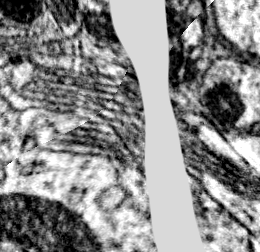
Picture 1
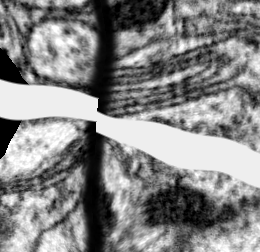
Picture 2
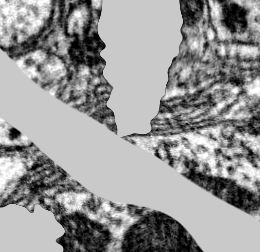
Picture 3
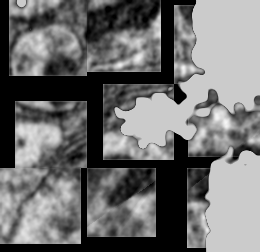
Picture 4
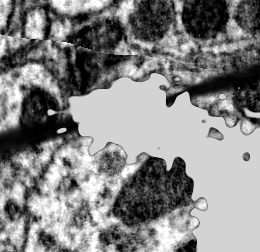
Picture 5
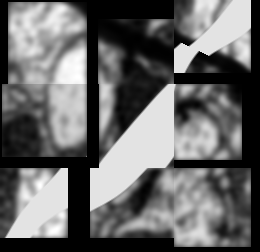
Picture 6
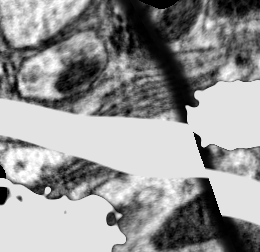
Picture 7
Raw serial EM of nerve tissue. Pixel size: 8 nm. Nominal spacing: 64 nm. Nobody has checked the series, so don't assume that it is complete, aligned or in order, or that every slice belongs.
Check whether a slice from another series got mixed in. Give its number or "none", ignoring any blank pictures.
6

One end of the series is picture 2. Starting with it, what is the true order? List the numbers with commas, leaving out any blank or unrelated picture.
2, 3, 4, 7, 1, 5

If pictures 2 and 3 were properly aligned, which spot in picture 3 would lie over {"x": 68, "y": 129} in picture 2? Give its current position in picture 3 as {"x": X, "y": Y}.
{"x": 17, "y": 164}

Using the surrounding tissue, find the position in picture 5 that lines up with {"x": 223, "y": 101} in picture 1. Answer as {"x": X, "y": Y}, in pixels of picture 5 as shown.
{"x": 40, "y": 114}

